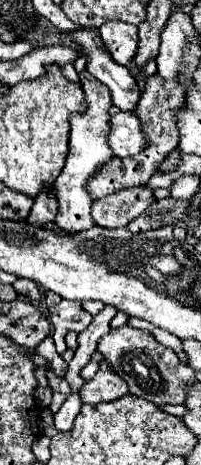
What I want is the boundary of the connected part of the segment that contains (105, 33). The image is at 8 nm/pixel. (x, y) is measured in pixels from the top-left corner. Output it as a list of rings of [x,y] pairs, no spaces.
[[[120,21],[104,23],[104,27],[100,27],[100,37],[110,49],[116,63],[128,67],[130,73],[136,77],[138,71],[134,65],[134,55],[138,49],[138,27]]]

